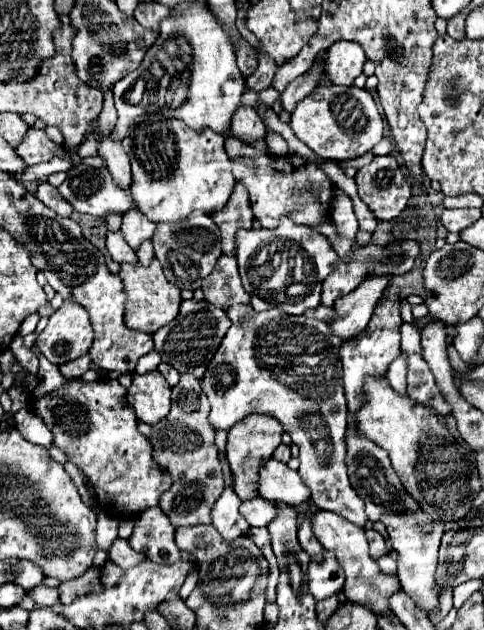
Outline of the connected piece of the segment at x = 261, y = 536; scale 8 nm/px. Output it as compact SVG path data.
M250 528L250 532L248 532L248 536L254 540L254 544L256 546L264 546L264 544L270 544L270 534L268 534L268 530L266 528Z

